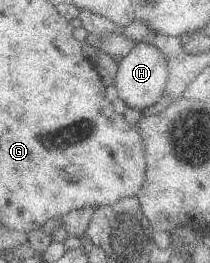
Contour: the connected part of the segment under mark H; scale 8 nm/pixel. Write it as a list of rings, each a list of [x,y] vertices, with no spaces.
[[[138,42],[134,48],[123,56],[117,63],[117,70],[113,85],[117,90],[117,97],[127,108],[140,112],[148,111],[163,95],[167,73],[164,54],[148,42]]]

